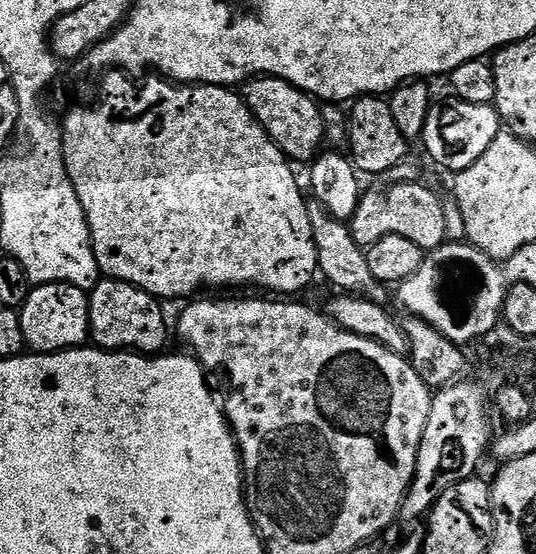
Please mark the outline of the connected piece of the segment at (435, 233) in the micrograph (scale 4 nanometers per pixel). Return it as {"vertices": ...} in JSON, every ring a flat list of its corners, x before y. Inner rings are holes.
{"vertices":[[419,182,417,184,401,184,391,188,378,186,375,187,375,192,367,191,363,195,356,214,348,222,350,233,359,247,368,249,376,242,380,242,380,238,399,236,400,238,408,238,412,242,416,242,416,246,420,246,423,252,429,254,435,248,441,248,443,244,447,243,446,208,442,205,441,198,432,189,425,188,424,185,425,183]]}

